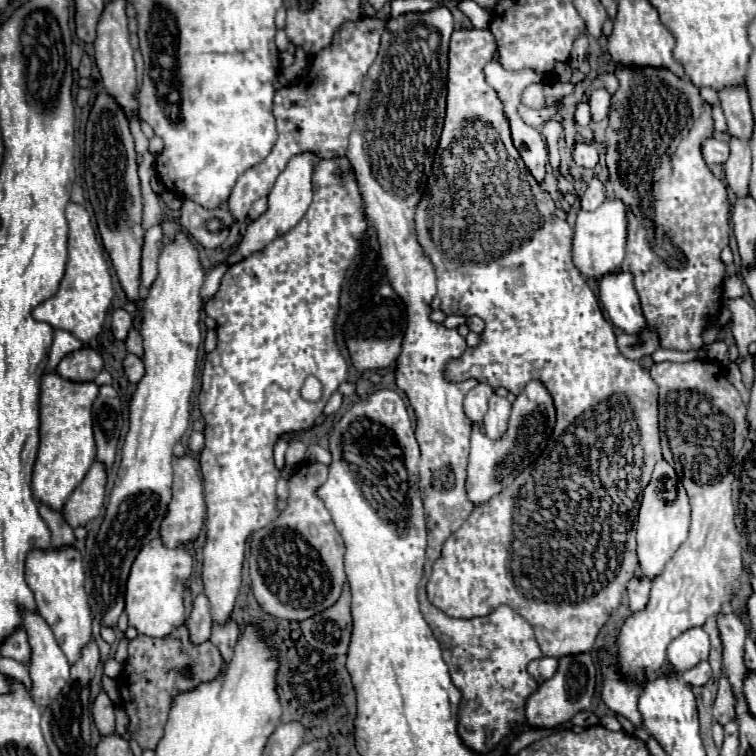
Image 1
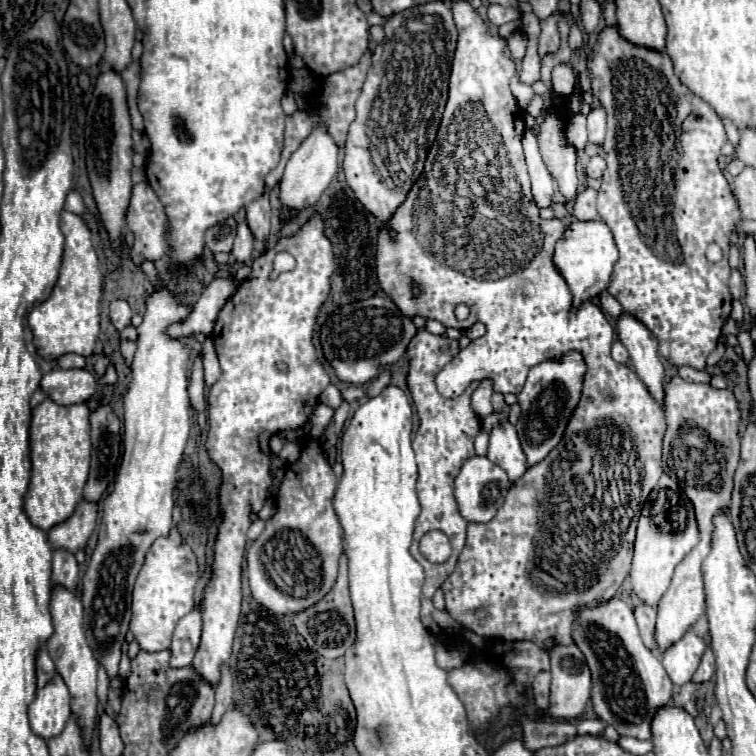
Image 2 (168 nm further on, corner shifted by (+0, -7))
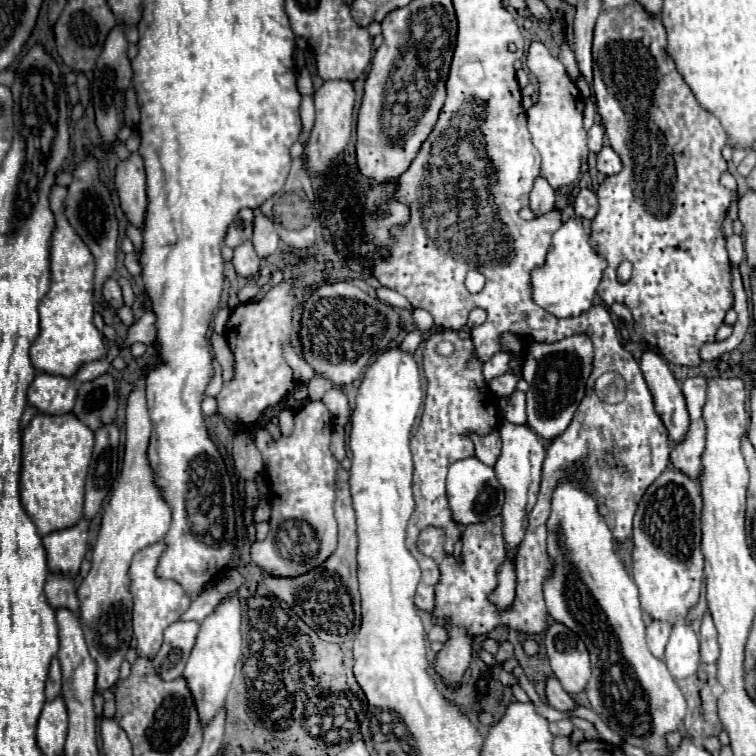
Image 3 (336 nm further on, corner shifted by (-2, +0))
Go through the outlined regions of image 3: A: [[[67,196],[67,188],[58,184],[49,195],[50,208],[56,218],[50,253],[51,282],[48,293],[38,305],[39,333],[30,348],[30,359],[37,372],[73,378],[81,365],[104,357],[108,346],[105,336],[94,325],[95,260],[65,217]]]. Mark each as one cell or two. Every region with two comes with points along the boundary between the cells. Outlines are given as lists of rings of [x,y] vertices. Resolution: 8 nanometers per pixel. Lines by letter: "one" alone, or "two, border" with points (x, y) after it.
A: one

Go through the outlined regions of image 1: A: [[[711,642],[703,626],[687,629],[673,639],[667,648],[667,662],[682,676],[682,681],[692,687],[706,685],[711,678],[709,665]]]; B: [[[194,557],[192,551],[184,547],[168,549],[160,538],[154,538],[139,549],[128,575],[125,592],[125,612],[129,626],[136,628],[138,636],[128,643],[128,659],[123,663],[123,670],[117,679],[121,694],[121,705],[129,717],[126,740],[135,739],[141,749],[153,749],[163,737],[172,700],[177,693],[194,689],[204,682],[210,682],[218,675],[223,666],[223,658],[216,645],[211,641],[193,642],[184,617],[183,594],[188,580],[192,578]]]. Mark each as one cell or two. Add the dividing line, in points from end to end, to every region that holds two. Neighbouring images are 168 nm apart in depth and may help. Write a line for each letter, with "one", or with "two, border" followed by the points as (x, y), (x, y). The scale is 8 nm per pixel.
A: two, border (708, 662), (706, 660), (698, 662), (681, 674)
B: two, border (184, 624), (182, 623), (164, 636), (156, 637), (139, 634)

